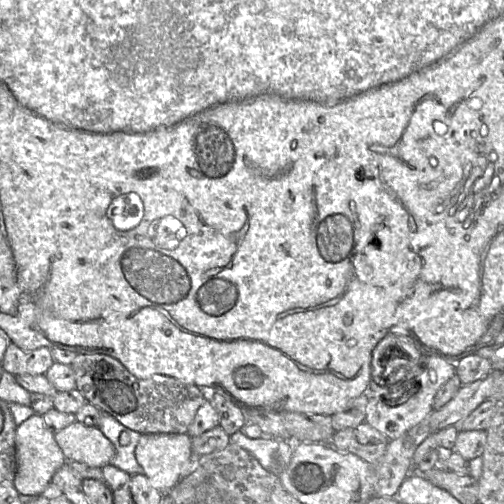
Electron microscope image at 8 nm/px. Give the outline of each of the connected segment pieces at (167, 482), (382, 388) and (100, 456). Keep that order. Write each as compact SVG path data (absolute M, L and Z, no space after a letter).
M142 434L135 458L152 487L167 494L180 480L184 464L192 457L191 438L185 434Z
M387 334L373 349L371 381L365 390L368 398L365 421L384 434L389 440L396 439L420 423L434 408L434 397L439 388L455 375L455 364L438 355L426 355L410 335Z
M78 421L55 434L67 462L78 462L89 467L103 468L116 454L115 447L97 427Z

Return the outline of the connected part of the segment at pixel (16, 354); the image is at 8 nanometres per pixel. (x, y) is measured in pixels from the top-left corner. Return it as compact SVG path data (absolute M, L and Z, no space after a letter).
M9 342L2 360L3 370L14 375L44 375L53 365L51 349L40 347L31 352L23 352Z

